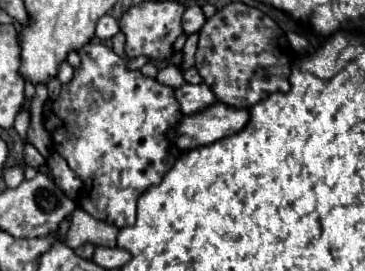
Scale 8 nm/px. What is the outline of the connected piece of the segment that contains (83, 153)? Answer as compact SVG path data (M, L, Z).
M88 43L78 51L82 65L76 69L74 79L62 85L60 97L44 105L44 125L50 131L54 149L68 161L70 169L82 179L84 189L78 205L92 217L116 225L128 227L136 221L136 201L152 185L170 171L178 159L178 149L166 139L166 131L174 127L182 113L174 99L174 89L160 85L156 79L142 77L140 71L128 71L126 61L112 49L100 43Z

